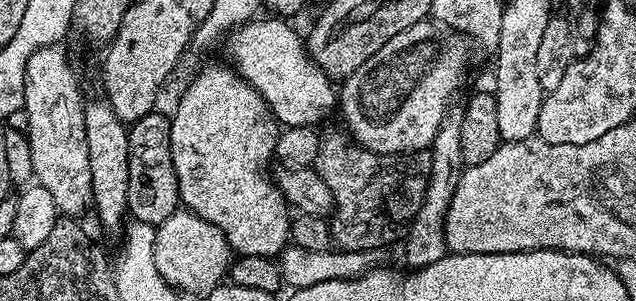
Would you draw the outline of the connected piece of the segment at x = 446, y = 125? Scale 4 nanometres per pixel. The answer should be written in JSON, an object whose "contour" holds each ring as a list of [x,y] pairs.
{"contour":[[[452,108],[444,116],[444,123],[438,128],[438,136],[434,136],[430,147],[432,163],[430,164],[430,180],[426,188],[426,196],[422,200],[422,208],[414,216],[411,226],[406,231],[403,265],[408,268],[429,266],[442,260],[446,253],[444,245],[444,221],[450,208],[450,200],[454,190],[458,188],[458,180],[466,167],[462,160],[462,116],[463,109]]]}

